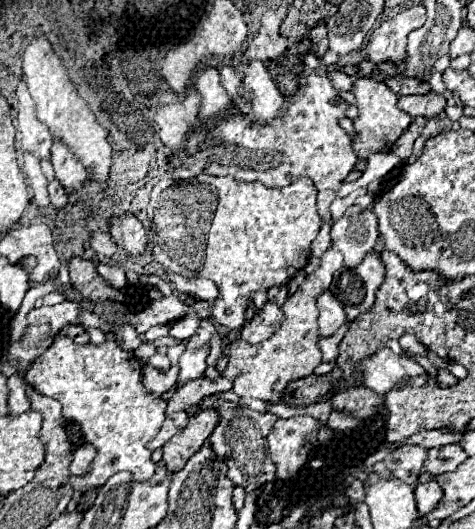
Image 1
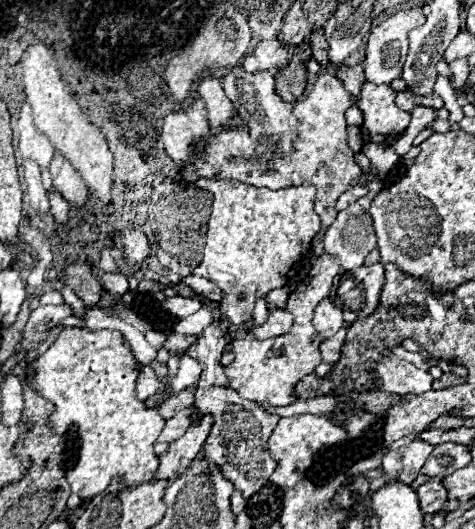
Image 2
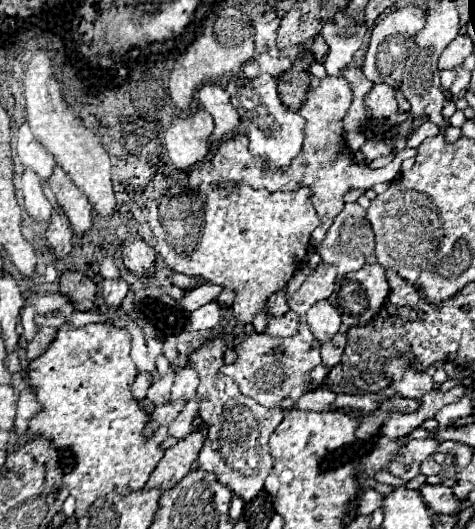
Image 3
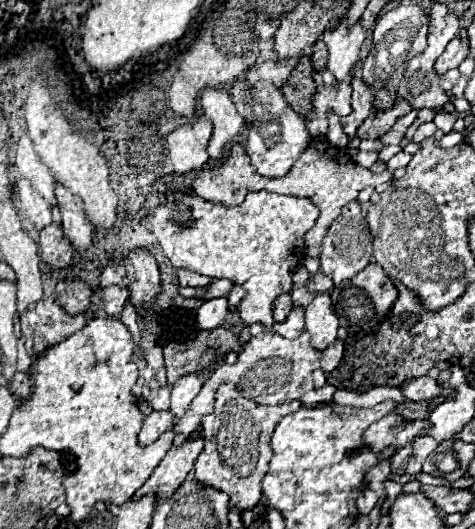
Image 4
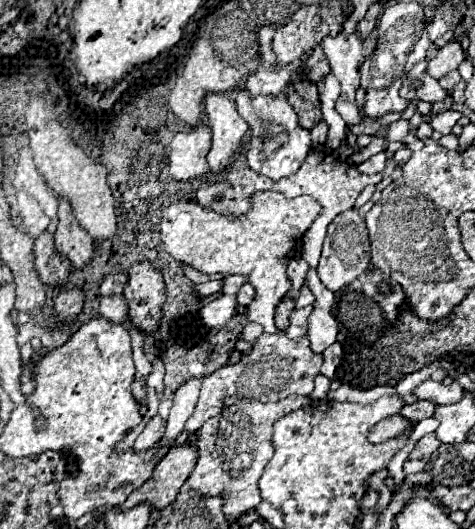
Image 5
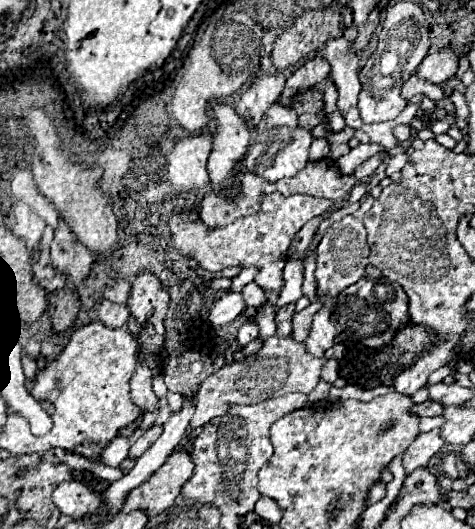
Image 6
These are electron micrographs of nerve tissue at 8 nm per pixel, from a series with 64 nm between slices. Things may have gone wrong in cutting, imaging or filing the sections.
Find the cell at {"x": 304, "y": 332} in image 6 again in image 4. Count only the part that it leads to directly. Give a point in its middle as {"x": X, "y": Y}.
{"x": 294, "y": 327}

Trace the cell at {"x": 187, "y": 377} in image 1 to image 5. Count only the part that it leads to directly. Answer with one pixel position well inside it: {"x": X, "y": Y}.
{"x": 187, "y": 397}

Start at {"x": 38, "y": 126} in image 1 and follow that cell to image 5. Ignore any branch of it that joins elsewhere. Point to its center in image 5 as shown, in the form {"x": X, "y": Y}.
{"x": 28, "y": 178}

